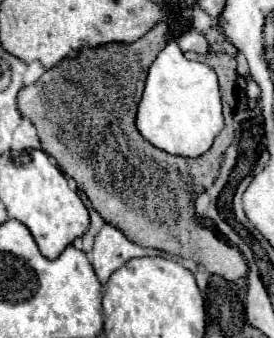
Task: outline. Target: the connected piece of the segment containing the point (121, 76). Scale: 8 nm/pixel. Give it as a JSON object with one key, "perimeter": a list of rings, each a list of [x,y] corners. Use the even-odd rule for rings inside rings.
{"perimeter":[[[162,21],[156,29],[152,29],[150,33],[146,33],[144,37],[140,37],[134,43],[106,43],[106,45],[98,45],[98,47],[80,49],[76,57],[62,59],[56,67],[48,69],[34,85],[20,89],[18,109],[38,129],[42,149],[50,157],[54,157],[58,167],[76,181],[78,189],[82,189],[86,195],[90,195],[92,207],[100,213],[100,217],[106,223],[122,229],[122,233],[126,233],[126,237],[130,237],[130,241],[134,241],[142,247],[154,247],[154,249],[168,251],[172,255],[192,259],[192,261],[204,265],[210,273],[222,275],[226,281],[238,283],[248,271],[242,253],[236,247],[220,241],[206,227],[196,227],[196,213],[194,213],[196,197],[218,179],[220,165],[224,161],[224,153],[226,153],[228,145],[234,141],[236,59],[226,53],[212,53],[212,55],[188,53],[188,59],[202,61],[216,71],[218,83],[220,83],[220,93],[222,93],[226,125],[220,131],[220,135],[216,137],[214,147],[208,153],[200,155],[198,159],[176,157],[176,155],[170,155],[170,153],[154,147],[136,129],[136,111],[138,111],[138,103],[142,99],[148,69],[154,63],[156,55],[168,43],[168,37],[170,37],[168,23]]]}

